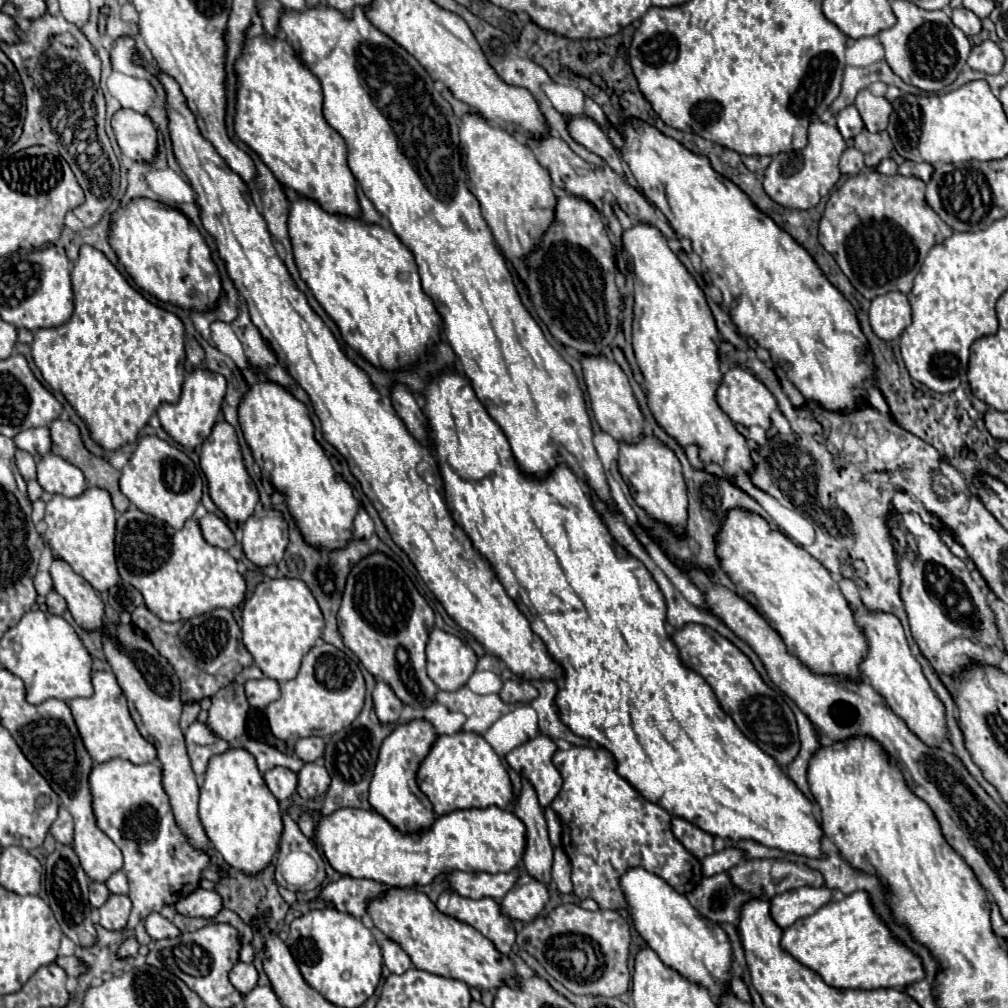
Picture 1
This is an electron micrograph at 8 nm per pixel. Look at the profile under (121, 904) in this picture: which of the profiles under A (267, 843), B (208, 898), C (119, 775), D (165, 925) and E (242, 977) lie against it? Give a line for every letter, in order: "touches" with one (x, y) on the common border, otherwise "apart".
A: apart
B: apart
C: touches (130, 909)
D: apart
E: apart

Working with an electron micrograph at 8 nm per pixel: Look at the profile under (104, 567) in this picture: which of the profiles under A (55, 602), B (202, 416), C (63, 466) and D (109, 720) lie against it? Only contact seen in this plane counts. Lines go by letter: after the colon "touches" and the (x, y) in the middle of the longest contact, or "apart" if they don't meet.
A: apart
B: apart
C: touches (69, 496)
D: apart

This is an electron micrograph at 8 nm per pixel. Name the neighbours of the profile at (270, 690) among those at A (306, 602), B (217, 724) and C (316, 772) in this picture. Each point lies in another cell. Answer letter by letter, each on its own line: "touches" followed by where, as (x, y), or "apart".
A: touches (273, 679)
B: touches (246, 697)
C: apart

